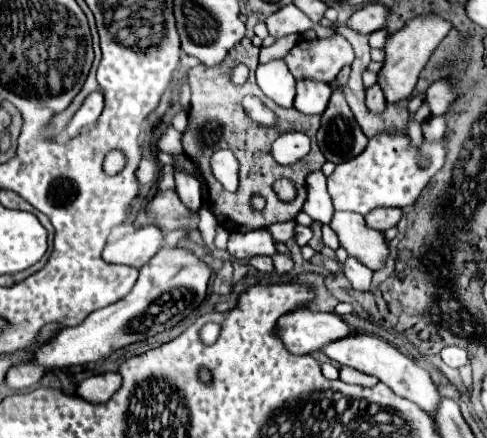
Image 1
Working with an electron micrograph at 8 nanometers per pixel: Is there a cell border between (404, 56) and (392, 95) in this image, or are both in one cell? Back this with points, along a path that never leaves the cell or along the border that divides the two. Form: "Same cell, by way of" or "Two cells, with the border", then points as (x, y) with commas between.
Same cell, by way of (398, 76)

